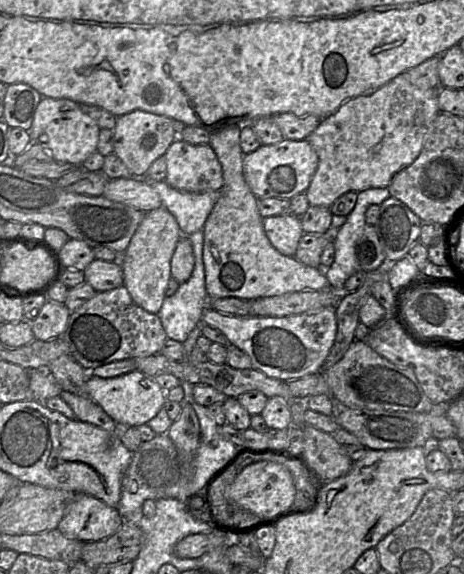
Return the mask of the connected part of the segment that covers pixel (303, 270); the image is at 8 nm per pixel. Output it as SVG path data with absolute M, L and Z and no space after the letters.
M229 125L211 132L209 144L222 165L224 184L219 197L203 226L203 263L205 287L210 298L238 298L253 300L261 297L282 295L303 290L329 289L324 269L314 268L298 261L294 256L281 254L269 241L263 228L263 217L257 207L258 198L252 193L243 174L244 153L240 146L242 125Z

